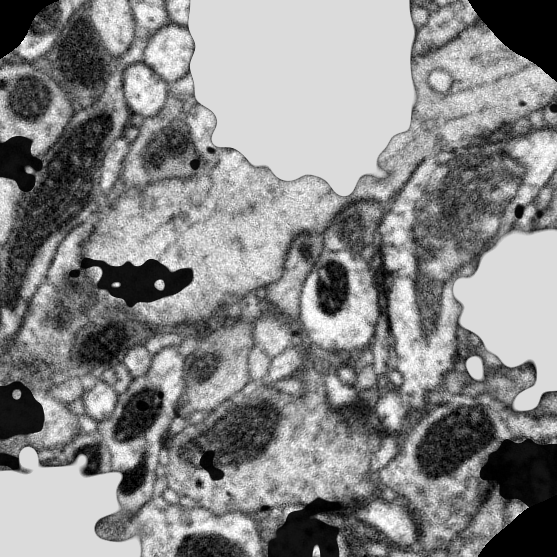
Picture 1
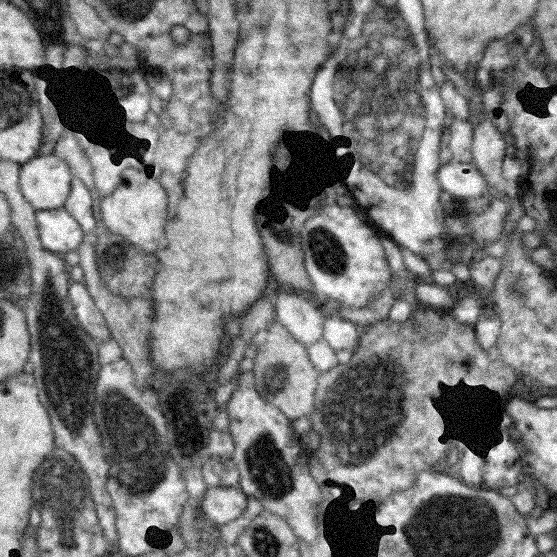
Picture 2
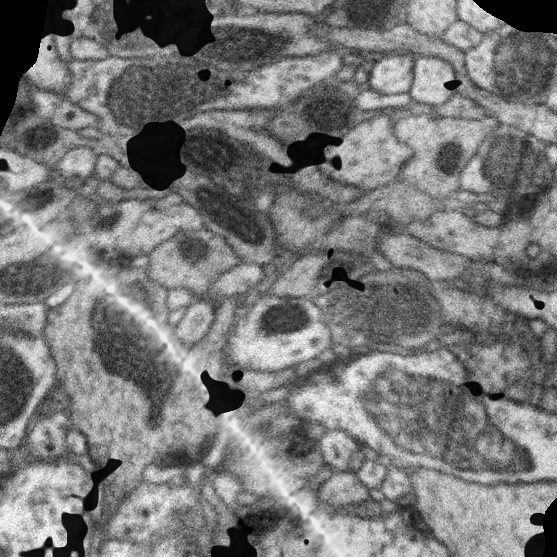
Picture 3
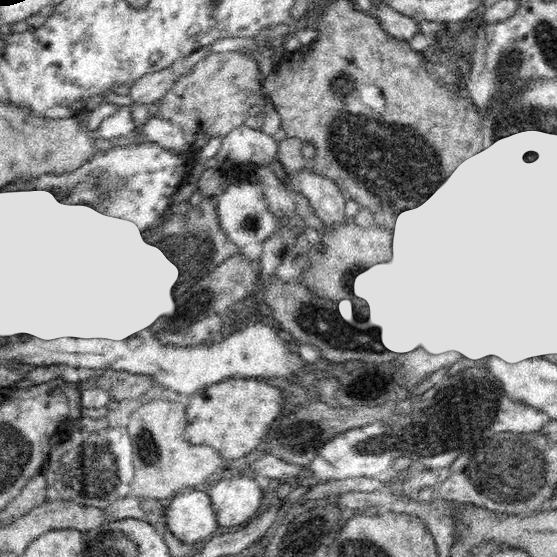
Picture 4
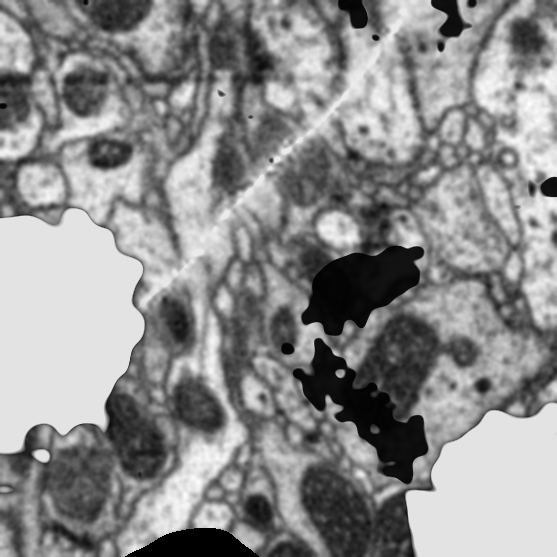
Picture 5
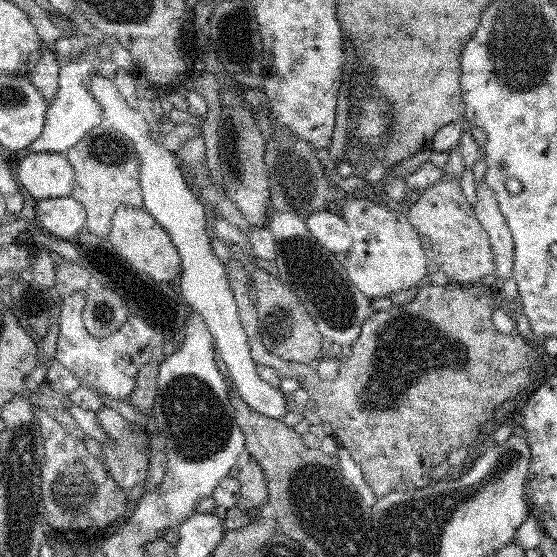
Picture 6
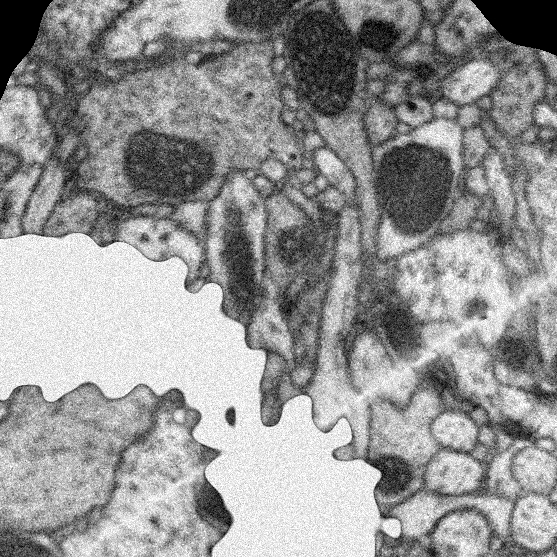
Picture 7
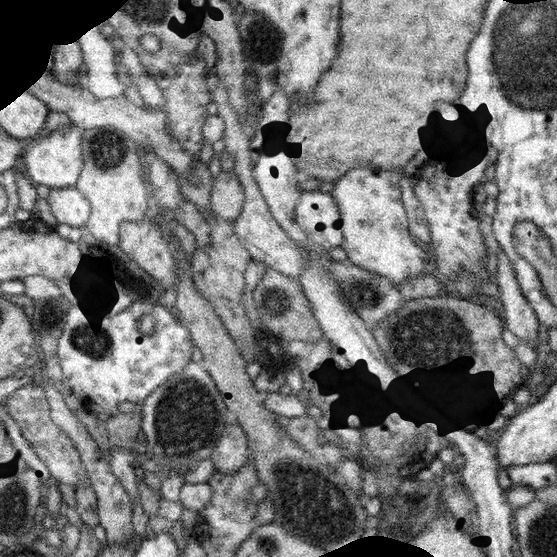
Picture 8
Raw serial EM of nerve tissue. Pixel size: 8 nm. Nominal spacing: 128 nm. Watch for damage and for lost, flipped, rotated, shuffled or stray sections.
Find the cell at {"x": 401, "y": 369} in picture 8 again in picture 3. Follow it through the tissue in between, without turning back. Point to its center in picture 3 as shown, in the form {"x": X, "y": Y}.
{"x": 116, "y": 341}

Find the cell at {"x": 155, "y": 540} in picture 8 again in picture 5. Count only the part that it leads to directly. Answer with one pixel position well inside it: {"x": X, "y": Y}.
{"x": 215, "y": 518}

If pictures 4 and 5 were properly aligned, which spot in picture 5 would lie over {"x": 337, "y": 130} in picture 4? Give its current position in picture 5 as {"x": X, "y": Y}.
{"x": 414, "y": 338}

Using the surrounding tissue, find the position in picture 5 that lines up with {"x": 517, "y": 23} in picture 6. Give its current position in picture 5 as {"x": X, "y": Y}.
{"x": 523, "y": 16}

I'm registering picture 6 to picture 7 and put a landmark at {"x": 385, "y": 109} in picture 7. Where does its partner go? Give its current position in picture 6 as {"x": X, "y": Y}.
{"x": 251, "y": 485}

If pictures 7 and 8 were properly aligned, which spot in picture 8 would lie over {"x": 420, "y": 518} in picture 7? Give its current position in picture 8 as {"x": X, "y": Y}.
{"x": 64, "y": 116}

